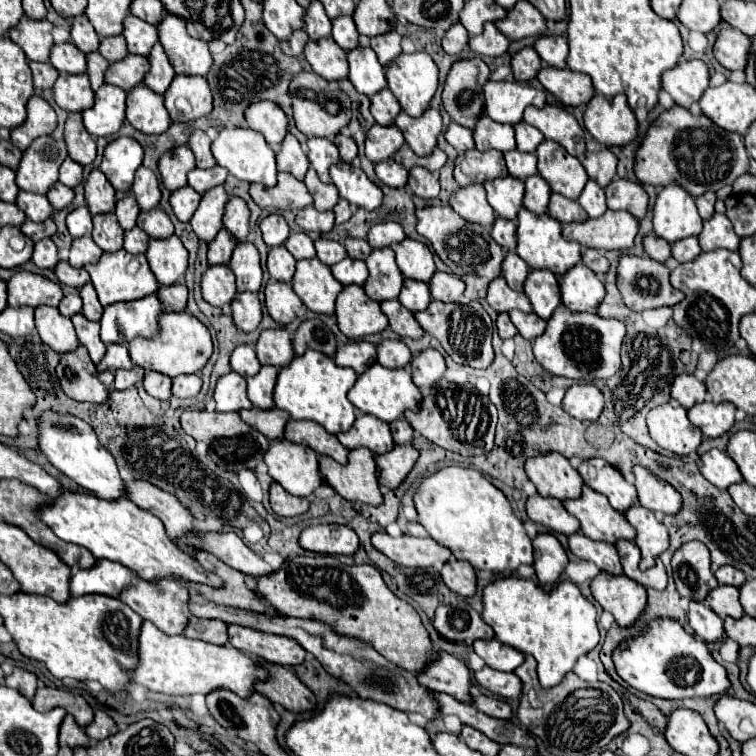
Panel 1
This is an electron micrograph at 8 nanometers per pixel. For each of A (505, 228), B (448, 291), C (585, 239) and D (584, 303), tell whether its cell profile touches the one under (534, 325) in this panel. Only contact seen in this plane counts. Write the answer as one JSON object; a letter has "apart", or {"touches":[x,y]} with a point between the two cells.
{"A":"apart","B":"apart","C":"apart","D":"apart"}

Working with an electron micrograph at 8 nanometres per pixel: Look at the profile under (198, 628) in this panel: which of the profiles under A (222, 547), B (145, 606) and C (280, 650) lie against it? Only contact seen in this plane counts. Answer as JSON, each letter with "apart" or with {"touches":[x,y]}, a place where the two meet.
{"A":"apart","B":{"touches":[187,624]},"C":{"touches":[227,634]}}

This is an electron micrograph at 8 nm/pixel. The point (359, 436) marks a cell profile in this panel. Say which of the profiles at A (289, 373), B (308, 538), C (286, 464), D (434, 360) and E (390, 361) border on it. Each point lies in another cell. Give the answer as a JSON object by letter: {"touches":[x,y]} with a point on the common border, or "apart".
{"A":{"touches":[350,427]},"B":"apart","C":"apart","D":"apart","E":"apart"}

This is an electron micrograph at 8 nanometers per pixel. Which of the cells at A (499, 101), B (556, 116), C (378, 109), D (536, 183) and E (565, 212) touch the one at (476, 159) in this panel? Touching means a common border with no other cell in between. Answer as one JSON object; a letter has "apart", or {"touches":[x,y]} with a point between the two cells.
{"A":"apart","B":"apart","C":"apart","D":"apart","E":"apart"}

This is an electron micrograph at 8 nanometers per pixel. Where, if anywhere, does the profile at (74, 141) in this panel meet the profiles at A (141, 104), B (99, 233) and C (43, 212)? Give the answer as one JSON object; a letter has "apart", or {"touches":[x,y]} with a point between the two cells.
{"A":"apart","B":"apart","C":"apart"}

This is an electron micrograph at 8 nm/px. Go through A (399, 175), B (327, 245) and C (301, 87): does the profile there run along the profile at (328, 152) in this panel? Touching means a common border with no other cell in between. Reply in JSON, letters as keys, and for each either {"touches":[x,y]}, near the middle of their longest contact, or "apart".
{"A":"apart","B":"apart","C":{"touches":[321,137]}}

